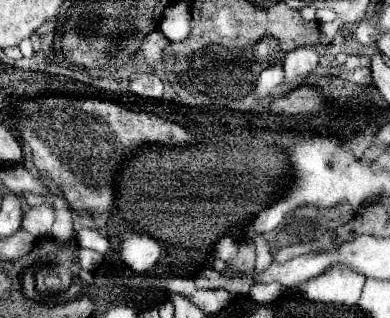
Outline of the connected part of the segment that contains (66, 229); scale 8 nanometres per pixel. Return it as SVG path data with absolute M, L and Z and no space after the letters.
M25 195L28 205L34 206L43 202L48 202L55 209L55 221L52 226L52 237L59 243L71 243L77 240L76 231L73 227L71 211L66 201L57 195L51 197Z

